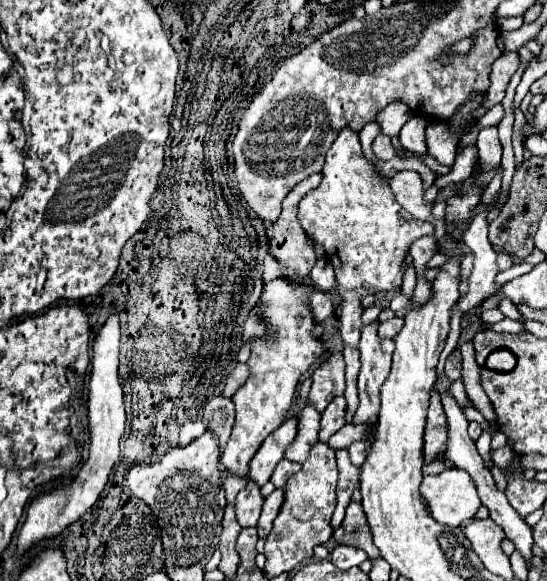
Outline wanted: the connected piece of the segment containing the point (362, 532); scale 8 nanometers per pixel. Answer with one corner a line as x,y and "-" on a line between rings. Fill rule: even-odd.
349,502
347,512
345,512
345,520
341,522
341,526
333,532
333,538
337,540
337,544
347,544
347,546
355,546
367,552
369,558
377,558
377,546
373,544
373,536
365,518
365,512
361,508
361,502

